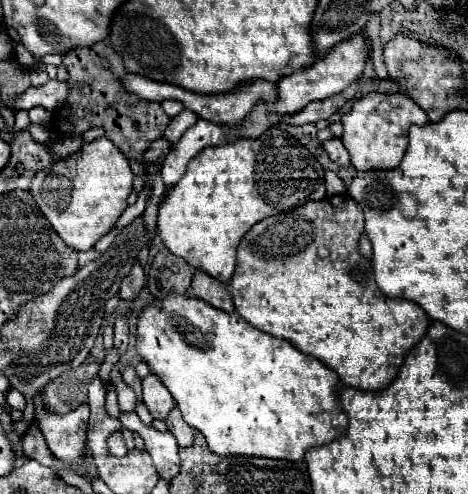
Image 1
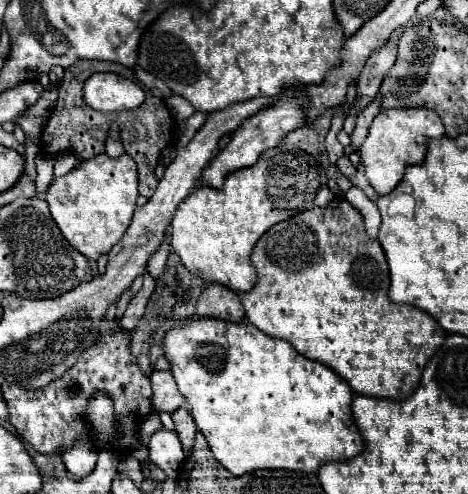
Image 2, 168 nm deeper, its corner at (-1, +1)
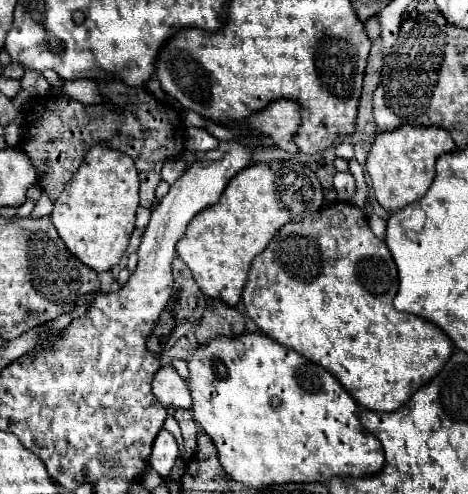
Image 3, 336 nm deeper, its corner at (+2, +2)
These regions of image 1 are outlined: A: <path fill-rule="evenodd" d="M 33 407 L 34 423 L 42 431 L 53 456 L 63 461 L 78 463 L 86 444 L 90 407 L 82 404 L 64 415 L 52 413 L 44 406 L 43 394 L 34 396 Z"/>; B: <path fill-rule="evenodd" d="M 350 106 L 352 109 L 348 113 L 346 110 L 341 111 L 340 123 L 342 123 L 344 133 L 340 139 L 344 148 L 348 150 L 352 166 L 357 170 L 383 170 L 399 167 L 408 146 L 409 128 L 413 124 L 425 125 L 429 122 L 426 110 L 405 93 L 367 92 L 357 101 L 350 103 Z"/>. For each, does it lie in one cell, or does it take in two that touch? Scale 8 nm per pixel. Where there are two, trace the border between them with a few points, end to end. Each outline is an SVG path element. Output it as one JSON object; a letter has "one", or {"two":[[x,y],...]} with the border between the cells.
{"A":"one","B":"one"}

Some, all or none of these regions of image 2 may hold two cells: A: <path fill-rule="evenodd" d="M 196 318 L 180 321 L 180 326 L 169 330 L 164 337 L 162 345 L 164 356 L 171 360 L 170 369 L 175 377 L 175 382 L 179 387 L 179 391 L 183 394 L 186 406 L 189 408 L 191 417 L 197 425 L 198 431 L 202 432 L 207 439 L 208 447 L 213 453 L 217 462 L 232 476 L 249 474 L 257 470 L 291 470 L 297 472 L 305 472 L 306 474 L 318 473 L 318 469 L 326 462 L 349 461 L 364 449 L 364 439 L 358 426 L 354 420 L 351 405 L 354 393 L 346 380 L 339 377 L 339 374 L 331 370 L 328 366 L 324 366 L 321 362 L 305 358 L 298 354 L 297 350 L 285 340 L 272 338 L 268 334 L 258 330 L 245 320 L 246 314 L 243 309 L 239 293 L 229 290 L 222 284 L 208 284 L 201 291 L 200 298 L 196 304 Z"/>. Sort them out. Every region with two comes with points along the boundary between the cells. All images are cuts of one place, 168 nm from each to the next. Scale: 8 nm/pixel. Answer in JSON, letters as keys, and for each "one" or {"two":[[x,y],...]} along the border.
{"A":{"two":[[196,316],[215,317],[233,322],[244,320]]}}

